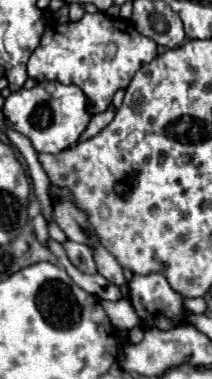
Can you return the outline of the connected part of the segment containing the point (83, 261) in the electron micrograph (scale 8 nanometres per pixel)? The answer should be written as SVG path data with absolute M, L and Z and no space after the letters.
M66 240L62 246L64 246L70 262L76 268L80 268L82 272L88 272L88 274L96 274L96 264L94 264L94 258L92 258L92 250L86 244Z

